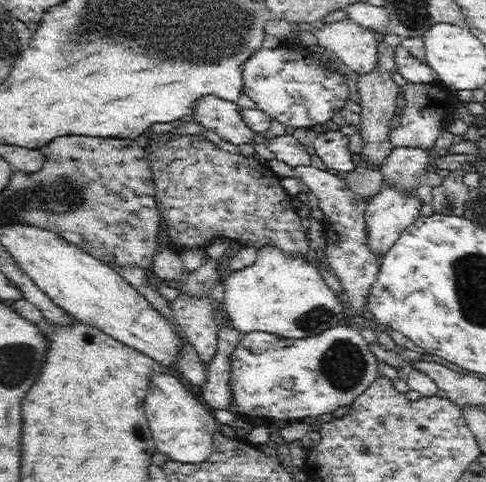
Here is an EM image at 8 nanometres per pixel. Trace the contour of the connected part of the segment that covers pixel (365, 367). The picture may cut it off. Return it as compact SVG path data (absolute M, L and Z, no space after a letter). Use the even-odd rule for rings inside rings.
M347 325L332 327L321 335L307 338L289 338L271 331L247 331L229 353L229 390L231 397L227 411L235 417L249 421L254 427L273 425L274 421L310 420L343 406L351 406L353 400L373 383L378 375L377 358L369 350L359 331Z

